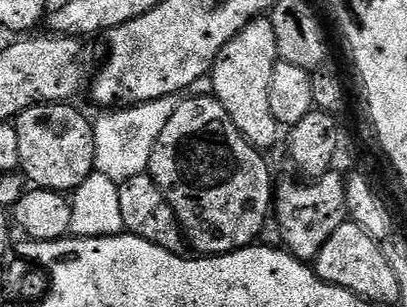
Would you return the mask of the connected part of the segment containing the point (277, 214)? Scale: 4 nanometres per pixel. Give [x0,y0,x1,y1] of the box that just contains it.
[272,170,347,262]

